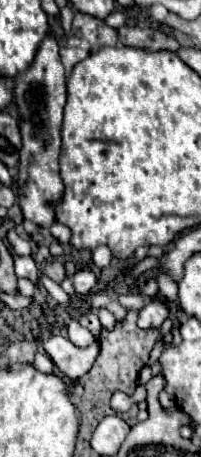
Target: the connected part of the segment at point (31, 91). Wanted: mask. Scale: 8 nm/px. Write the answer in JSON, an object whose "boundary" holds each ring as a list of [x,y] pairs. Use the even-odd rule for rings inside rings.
{"boundary":[[[46,37],[36,53],[32,67],[16,79],[16,107],[20,113],[22,151],[18,165],[18,201],[24,219],[38,227],[52,227],[54,203],[62,197],[64,183],[60,179],[60,127],[66,103],[66,73],[58,55],[58,45]]]}

